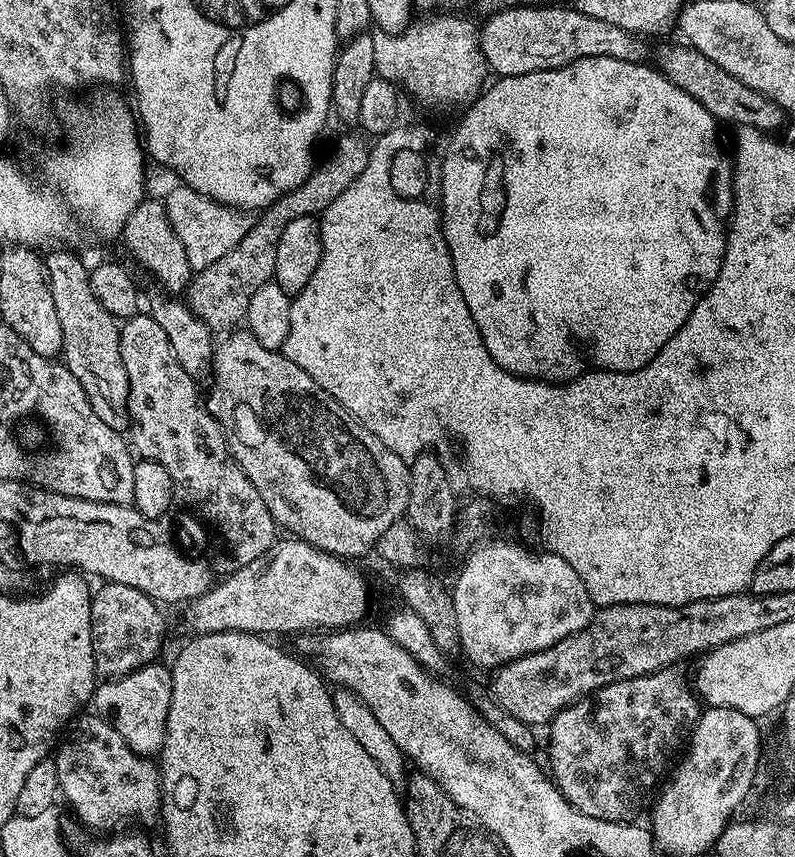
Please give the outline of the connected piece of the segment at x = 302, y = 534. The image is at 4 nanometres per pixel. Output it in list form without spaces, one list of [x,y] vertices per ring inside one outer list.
[[[236,330],[229,336],[232,336],[229,340],[222,342],[220,340],[215,349],[216,385],[212,388],[210,411],[224,429],[224,436],[228,439],[228,448],[238,462],[238,466],[246,474],[246,478],[250,478],[250,482],[254,482],[258,494],[262,494],[262,502],[266,502],[277,525],[283,531],[284,528],[288,531],[285,533],[291,534],[295,539],[305,540],[306,543],[313,544],[314,547],[321,548],[322,551],[329,552],[332,556],[349,558],[348,556],[364,556],[367,552],[371,553],[375,549],[376,543],[382,538],[382,534],[386,534],[386,530],[390,530],[390,526],[394,526],[397,520],[408,511],[410,478],[412,477],[409,465],[374,434],[370,434],[370,430],[366,430],[366,426],[358,423],[330,393],[321,390],[318,382],[314,382],[314,378],[310,378],[310,374],[306,374],[306,370],[302,370],[302,366],[294,366],[294,362],[290,362],[290,358],[286,358],[283,351],[262,346],[262,342],[258,342],[258,338],[254,338],[254,334],[247,330]]]

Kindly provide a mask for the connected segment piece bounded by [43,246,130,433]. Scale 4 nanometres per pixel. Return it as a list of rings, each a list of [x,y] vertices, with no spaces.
[[[60,246],[57,252],[43,257],[44,270],[48,273],[48,289],[50,298],[54,298],[54,310],[58,313],[58,323],[62,326],[62,362],[78,378],[82,390],[86,390],[86,398],[90,398],[90,406],[94,406],[94,414],[106,422],[106,426],[113,428],[115,432],[123,433],[129,427],[128,395],[130,394],[130,382],[126,378],[126,366],[122,362],[122,350],[120,349],[120,324],[117,317],[111,316],[94,298],[94,290],[90,290],[88,274],[89,265],[84,265],[72,252],[67,252],[67,247]]]

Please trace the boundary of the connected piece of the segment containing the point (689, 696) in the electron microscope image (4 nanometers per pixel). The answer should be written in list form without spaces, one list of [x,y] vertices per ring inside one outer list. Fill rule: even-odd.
[[[676,666],[659,668],[649,676],[608,684],[596,689],[594,698],[578,699],[552,719],[547,729],[547,767],[570,806],[606,822],[622,824],[635,817],[632,815],[643,806],[648,791],[657,787],[656,779],[665,775],[664,767],[685,747],[700,718],[698,696],[680,670]]]

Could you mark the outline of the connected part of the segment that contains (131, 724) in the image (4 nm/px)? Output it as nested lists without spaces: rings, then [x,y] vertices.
[[[153,662],[143,665],[125,676],[105,679],[92,694],[90,701],[95,715],[103,716],[122,734],[126,746],[145,758],[155,757],[164,748],[166,718],[170,714],[172,669],[167,663]]]

